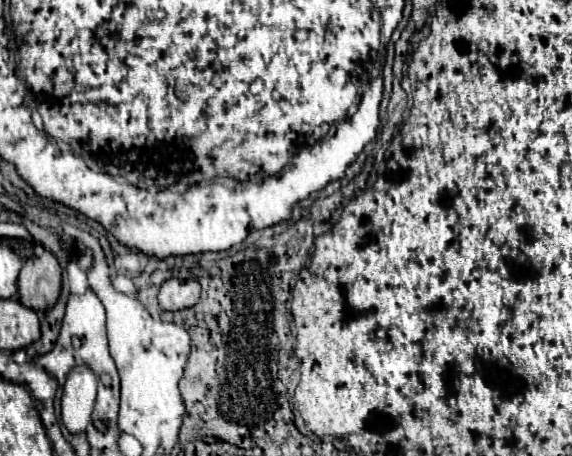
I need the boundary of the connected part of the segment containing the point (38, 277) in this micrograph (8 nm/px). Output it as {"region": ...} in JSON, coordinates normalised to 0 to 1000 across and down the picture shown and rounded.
{"region":[[[77,550],[70,564],[56,564],[42,577],[31,603],[35,660],[59,682],[87,682],[108,629],[108,586],[91,550]]]}

